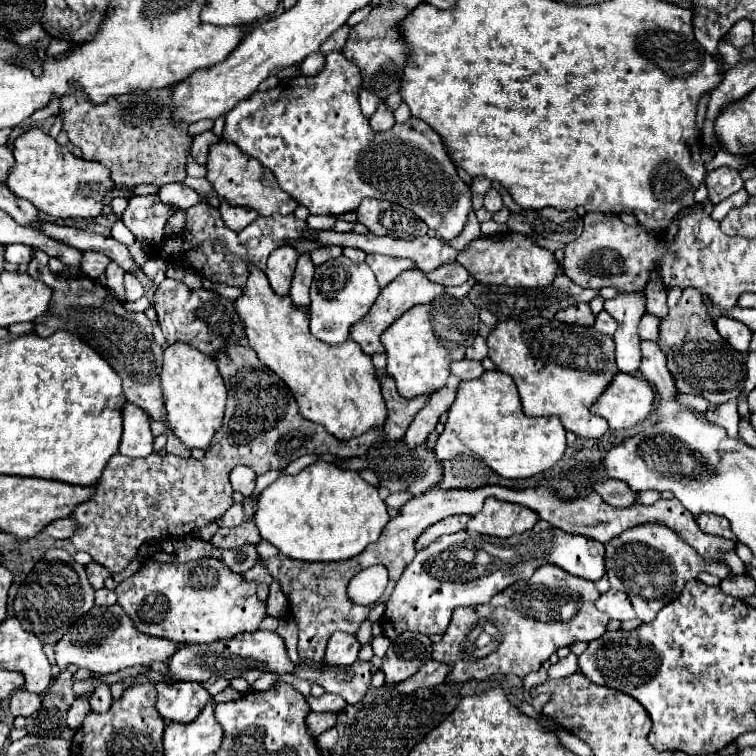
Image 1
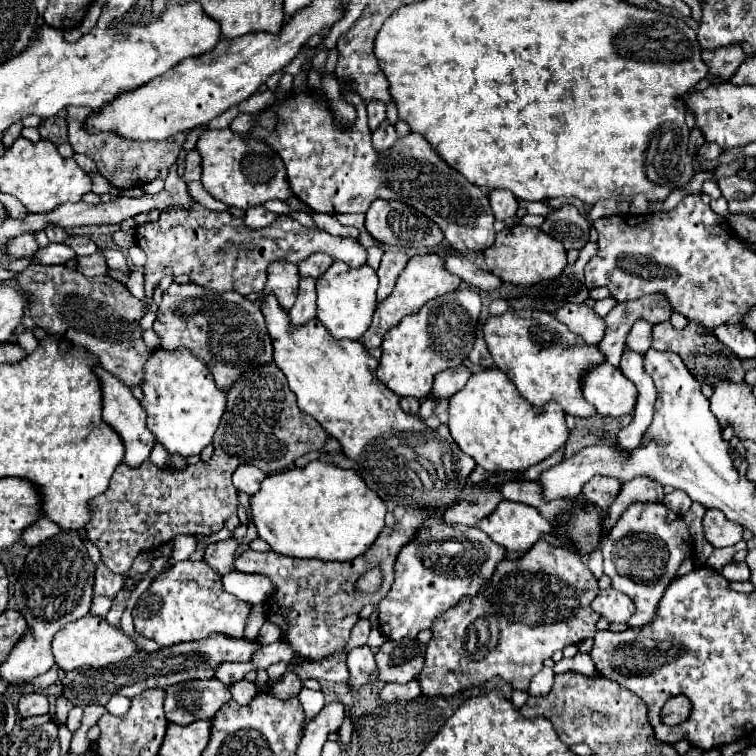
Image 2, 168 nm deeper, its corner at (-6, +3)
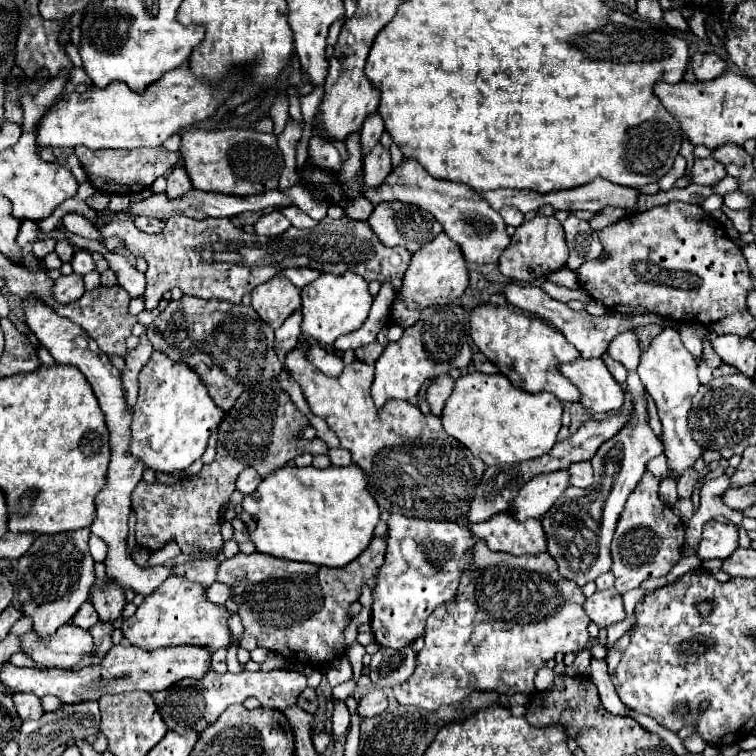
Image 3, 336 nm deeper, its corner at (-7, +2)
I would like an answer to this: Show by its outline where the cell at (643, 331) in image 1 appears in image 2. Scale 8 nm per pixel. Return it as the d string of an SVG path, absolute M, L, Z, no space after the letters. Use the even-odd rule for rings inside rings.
M638 320L632 326L632 330L626 338L626 344L628 344L628 348L632 348L636 352L646 352L652 346L652 324L646 320Z

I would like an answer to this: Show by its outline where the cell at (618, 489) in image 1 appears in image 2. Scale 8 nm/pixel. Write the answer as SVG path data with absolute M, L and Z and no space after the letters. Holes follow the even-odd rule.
M596 476L596 478L592 478L590 482L584 484L582 492L584 492L586 498L592 500L592 504L596 504L598 508L606 510L614 502L614 498L618 496L620 488L622 488L622 484L616 478Z

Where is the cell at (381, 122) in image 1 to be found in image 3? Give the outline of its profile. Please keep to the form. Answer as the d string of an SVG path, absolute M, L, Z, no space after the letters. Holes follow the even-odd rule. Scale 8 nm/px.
M379 143L375 145L375 149L363 159L363 177L365 177L365 185L367 187L379 187L385 177L391 173L391 155L389 149L381 147Z

